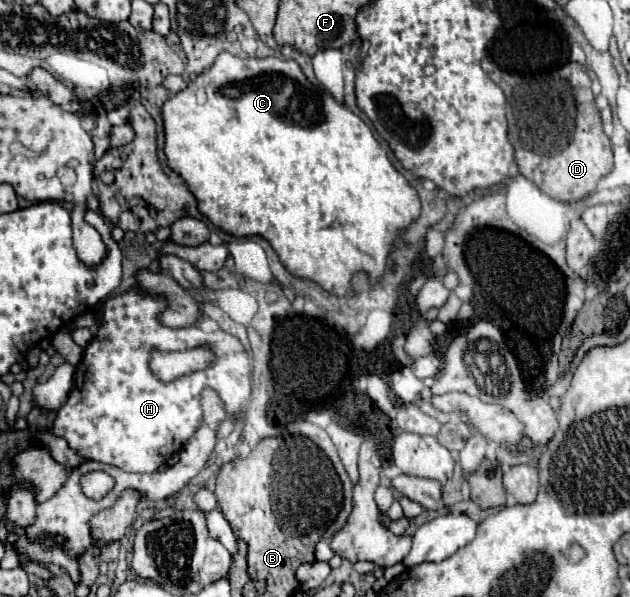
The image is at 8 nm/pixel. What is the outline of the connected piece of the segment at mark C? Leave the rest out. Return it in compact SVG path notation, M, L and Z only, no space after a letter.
M220 53L218 59L210 69L196 75L186 89L170 95L162 105L162 121L164 121L164 153L168 167L178 173L184 183L188 185L190 193L198 201L198 209L202 215L210 219L216 227L220 227L226 233L232 233L236 237L250 237L260 235L264 237L284 263L284 267L292 275L300 275L306 279L316 281L326 291L342 297L350 295L350 277L354 271L364 269L370 273L372 281L378 281L384 273L386 257L392 251L392 241L398 235L400 227L408 227L418 215L420 215L420 199L416 191L410 187L410 183L392 167L386 151L380 147L380 143L374 139L370 127L354 115L344 105L336 103L334 97L324 87L314 87L298 67L294 59L282 61L278 57L236 57L232 53Z

